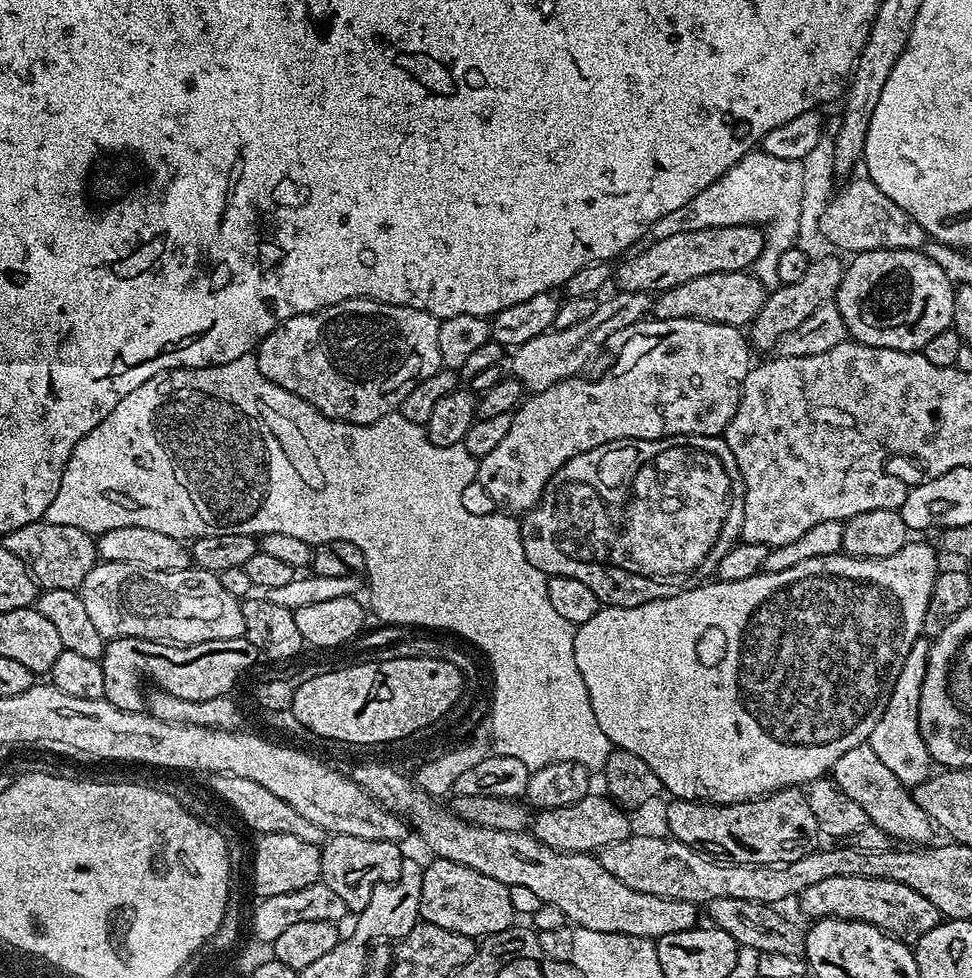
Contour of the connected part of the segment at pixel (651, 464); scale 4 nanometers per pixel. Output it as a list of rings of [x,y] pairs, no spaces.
[[[663,436],[657,440],[615,440],[606,442],[594,450],[586,450],[566,461],[550,478],[536,506],[523,513],[520,520],[520,547],[527,551],[528,561],[538,566],[538,570],[542,570],[547,577],[550,577],[553,572],[558,572],[561,576],[570,578],[574,570],[570,570],[572,566],[568,566],[568,562],[576,562],[578,572],[580,572],[580,564],[589,564],[593,567],[608,564],[659,581],[671,594],[685,592],[688,588],[697,587],[705,579],[704,571],[707,568],[709,571],[714,564],[714,553],[710,551],[710,542],[714,534],[718,534],[716,528],[724,512],[724,504],[726,504],[724,494],[728,488],[728,480],[724,476],[722,466],[729,466],[730,470],[734,470],[736,459],[734,454],[730,454],[730,446],[726,446],[726,442],[720,436]]]

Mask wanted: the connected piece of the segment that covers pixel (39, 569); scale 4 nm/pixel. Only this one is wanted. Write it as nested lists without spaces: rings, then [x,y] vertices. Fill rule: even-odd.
[[[36,520],[32,524],[22,526],[10,534],[2,537],[2,547],[10,550],[28,568],[29,574],[35,578],[37,585],[41,589],[57,588],[58,590],[76,590],[90,574],[90,570],[98,562],[96,555],[96,540],[93,533],[78,530],[78,526],[58,526],[50,523],[49,520]]]

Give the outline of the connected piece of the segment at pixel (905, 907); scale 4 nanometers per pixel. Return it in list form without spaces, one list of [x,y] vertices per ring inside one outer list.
[[[826,878],[822,882],[817,882],[815,886],[806,886],[806,890],[798,897],[800,908],[811,918],[823,918],[833,916],[839,920],[857,920],[872,924],[875,928],[880,928],[897,940],[905,942],[915,942],[922,938],[930,930],[934,930],[936,924],[941,923],[940,912],[930,902],[930,898],[922,898],[918,890],[910,890],[910,886],[902,886],[898,882],[890,882],[882,878]]]

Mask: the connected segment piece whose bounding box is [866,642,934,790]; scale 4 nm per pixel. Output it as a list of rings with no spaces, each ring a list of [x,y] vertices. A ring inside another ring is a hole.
[[[917,642],[907,649],[904,665],[892,684],[892,693],[887,693],[886,703],[882,711],[875,717],[872,725],[872,733],[868,735],[867,743],[878,756],[882,766],[898,778],[898,782],[911,790],[918,784],[923,784],[930,775],[930,769],[934,761],[928,755],[926,746],[922,742],[922,734],[918,730],[918,698],[920,697],[920,683],[924,677],[924,667],[928,661],[928,650],[923,643]],[[888,700],[888,705],[887,704]],[[880,716],[880,717],[879,717]]]

